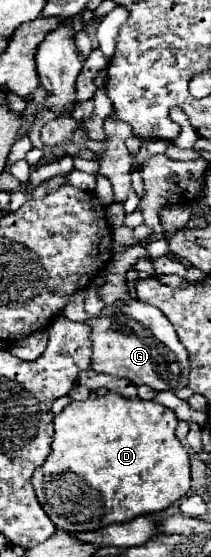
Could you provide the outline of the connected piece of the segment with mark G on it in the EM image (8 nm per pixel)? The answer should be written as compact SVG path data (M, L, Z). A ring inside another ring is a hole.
M128 298L128 300L120 300L116 304L104 306L104 310L94 318L88 320L92 334L92 368L96 372L102 374L110 374L110 376L120 376L120 378L128 378L134 384L146 384L152 390L178 390L186 386L186 378L188 378L188 354L186 348L180 344L172 324L168 322L168 318L154 306L144 304L140 300Z

